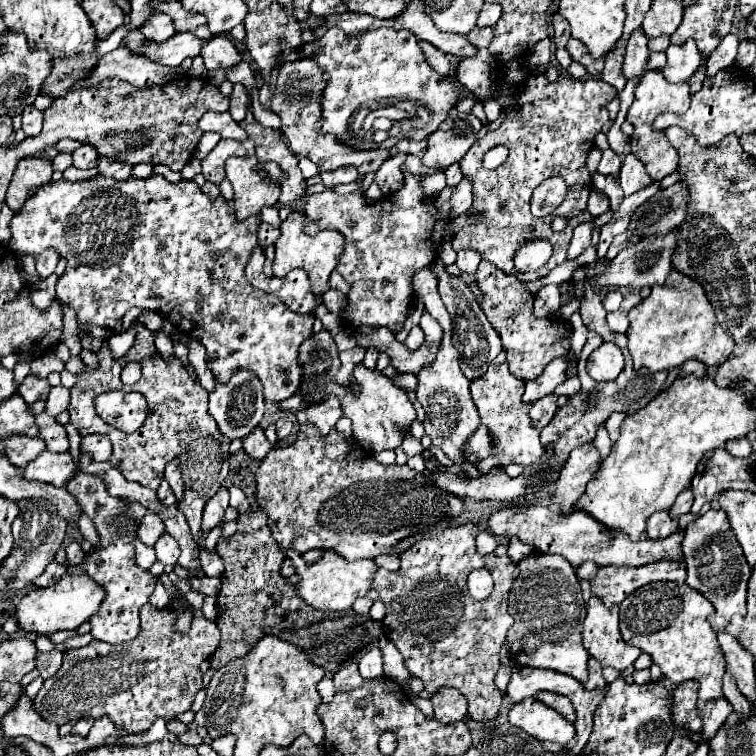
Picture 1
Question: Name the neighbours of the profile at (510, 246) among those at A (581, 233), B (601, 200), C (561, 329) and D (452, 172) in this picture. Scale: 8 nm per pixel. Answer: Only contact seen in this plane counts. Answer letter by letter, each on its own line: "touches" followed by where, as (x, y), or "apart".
A: touches (573, 234)
B: touches (587, 204)
C: touches (494, 265)
D: touches (461, 169)

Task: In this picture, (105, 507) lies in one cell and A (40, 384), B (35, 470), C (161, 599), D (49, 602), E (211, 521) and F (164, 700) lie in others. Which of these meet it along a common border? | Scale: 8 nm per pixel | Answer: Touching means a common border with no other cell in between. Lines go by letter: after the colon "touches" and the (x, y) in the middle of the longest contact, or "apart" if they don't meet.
A: apart
B: touches (72, 478)
C: touches (152, 591)
D: touches (97, 585)
E: apart
F: touches (127, 640)

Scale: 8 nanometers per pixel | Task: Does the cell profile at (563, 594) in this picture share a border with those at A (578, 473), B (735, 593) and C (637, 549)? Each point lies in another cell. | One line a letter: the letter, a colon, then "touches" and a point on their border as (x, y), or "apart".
A: apart
B: apart
C: touches (560, 556)

